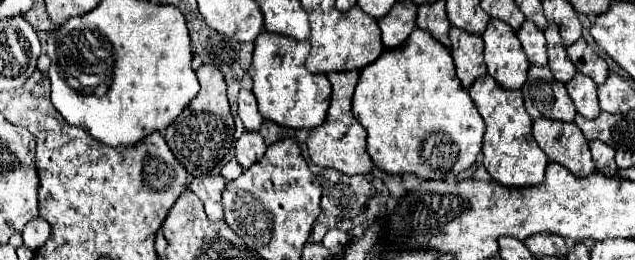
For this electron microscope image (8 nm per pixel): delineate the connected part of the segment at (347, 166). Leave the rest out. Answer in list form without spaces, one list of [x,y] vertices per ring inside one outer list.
[[[341,71],[341,73],[329,73],[327,75],[331,85],[333,85],[333,95],[331,95],[331,107],[327,111],[327,119],[323,125],[315,127],[309,131],[307,137],[307,149],[309,157],[315,165],[319,167],[331,167],[337,169],[345,175],[357,175],[357,173],[371,173],[373,171],[373,161],[365,149],[365,137],[367,131],[363,131],[361,123],[353,117],[351,113],[351,97],[357,87],[359,71]]]

